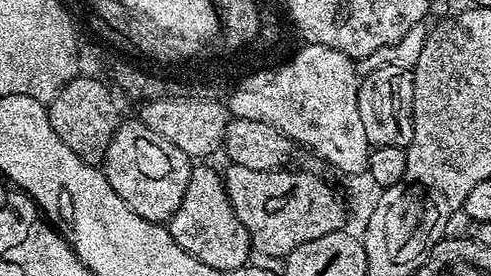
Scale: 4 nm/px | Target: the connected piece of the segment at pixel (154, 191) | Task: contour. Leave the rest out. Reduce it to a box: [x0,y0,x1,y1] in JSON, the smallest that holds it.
[102,118,192,224]

